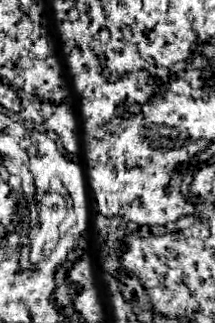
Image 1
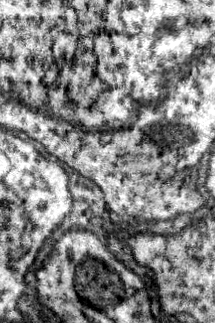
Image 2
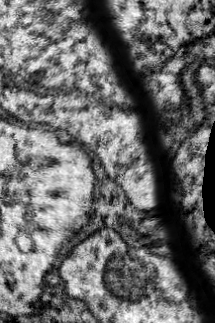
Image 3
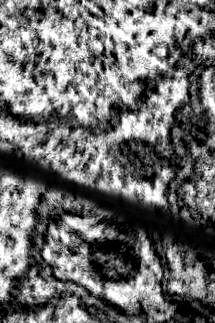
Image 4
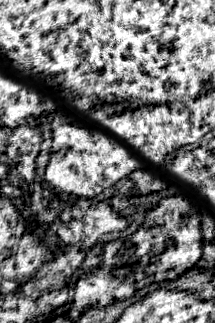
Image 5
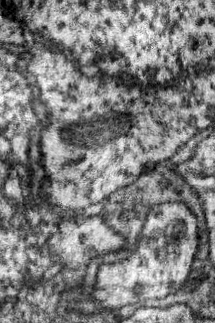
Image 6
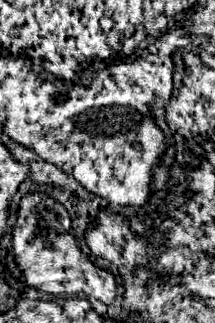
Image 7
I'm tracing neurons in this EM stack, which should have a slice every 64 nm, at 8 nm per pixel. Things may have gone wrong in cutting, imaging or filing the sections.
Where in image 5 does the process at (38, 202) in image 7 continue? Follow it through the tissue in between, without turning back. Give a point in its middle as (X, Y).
(166, 244)

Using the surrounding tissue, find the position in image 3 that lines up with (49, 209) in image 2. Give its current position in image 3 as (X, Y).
(81, 211)

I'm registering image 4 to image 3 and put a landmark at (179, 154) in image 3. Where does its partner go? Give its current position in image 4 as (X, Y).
(200, 181)

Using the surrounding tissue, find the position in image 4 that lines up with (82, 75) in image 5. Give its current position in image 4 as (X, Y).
(115, 79)

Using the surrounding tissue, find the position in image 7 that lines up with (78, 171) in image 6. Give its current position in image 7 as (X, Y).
(137, 165)

